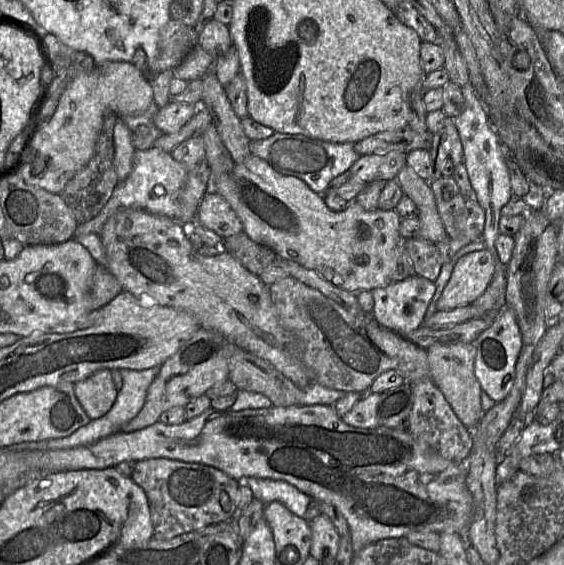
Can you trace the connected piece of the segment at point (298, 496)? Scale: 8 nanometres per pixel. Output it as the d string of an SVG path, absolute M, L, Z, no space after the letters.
M247 477L240 481L248 486L255 499L265 505L278 501L291 512L305 519L307 507L312 500L307 494L284 481Z

